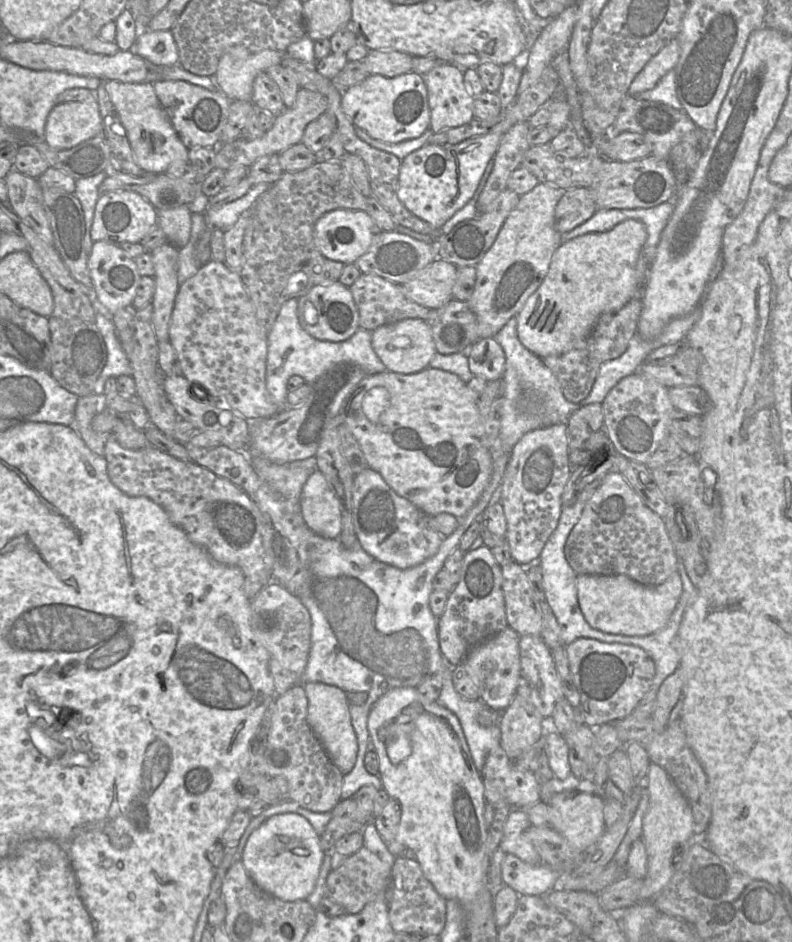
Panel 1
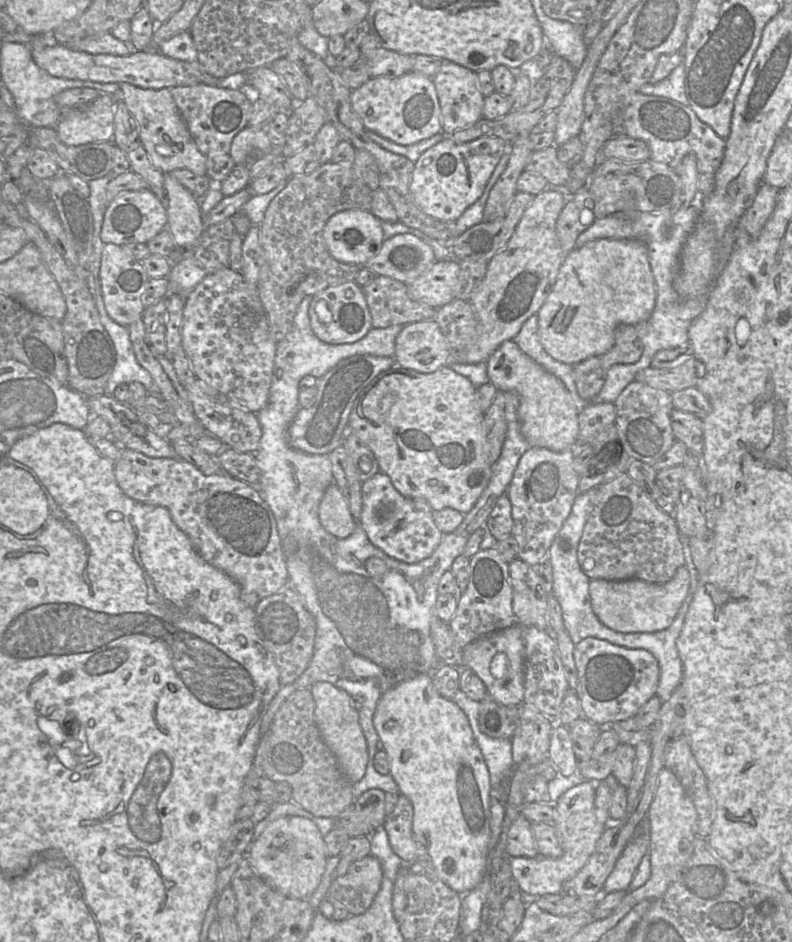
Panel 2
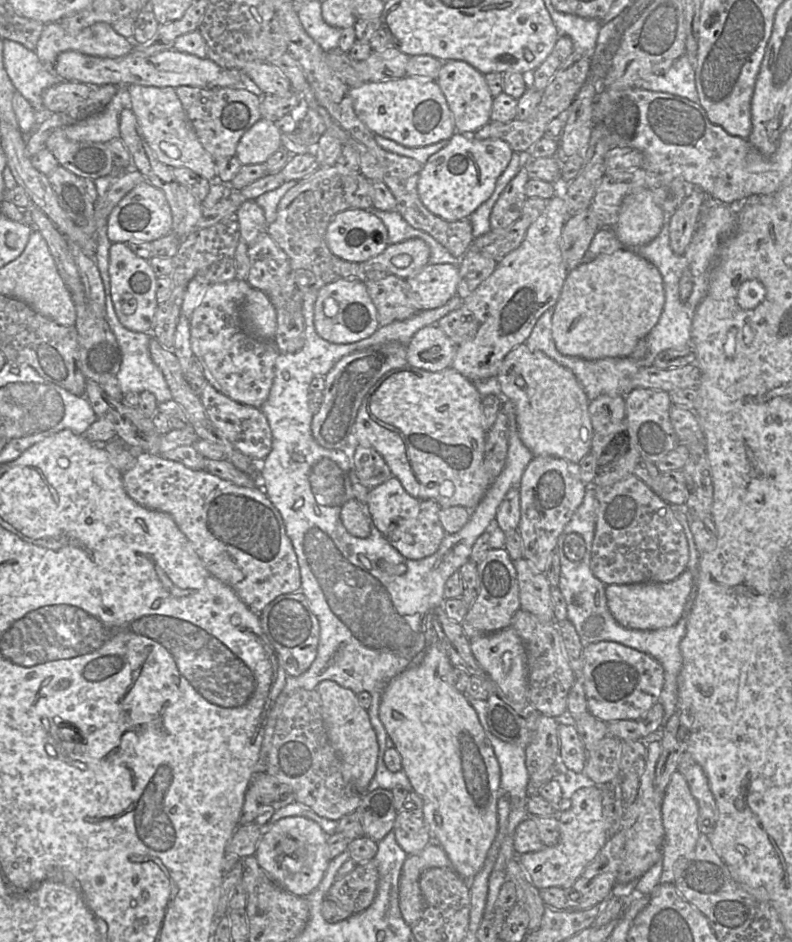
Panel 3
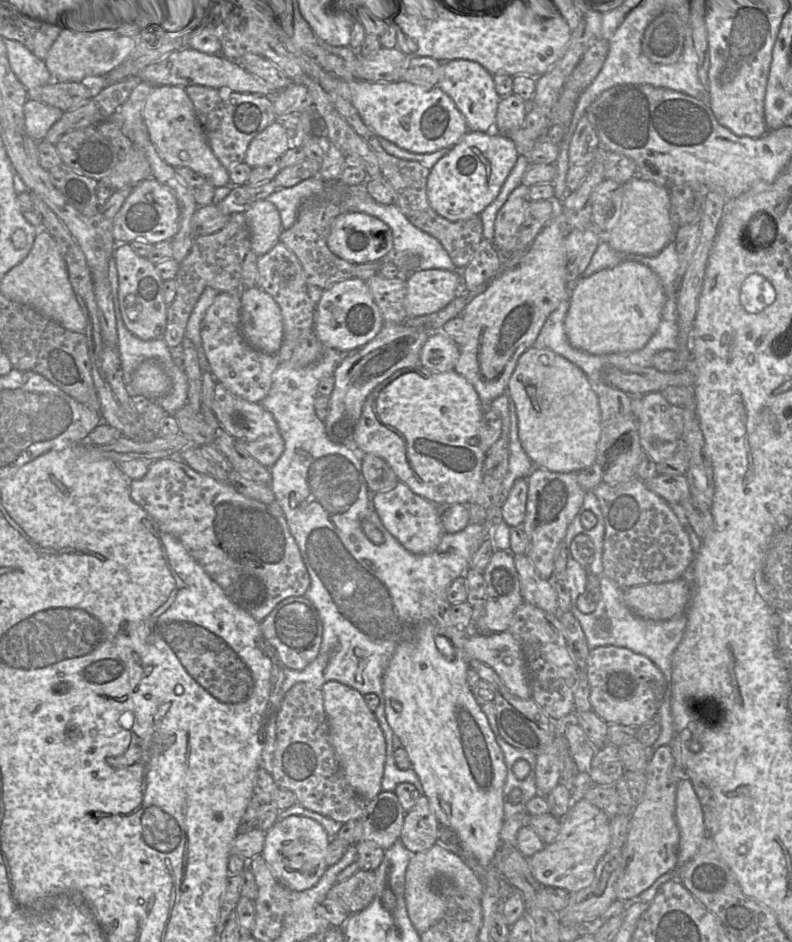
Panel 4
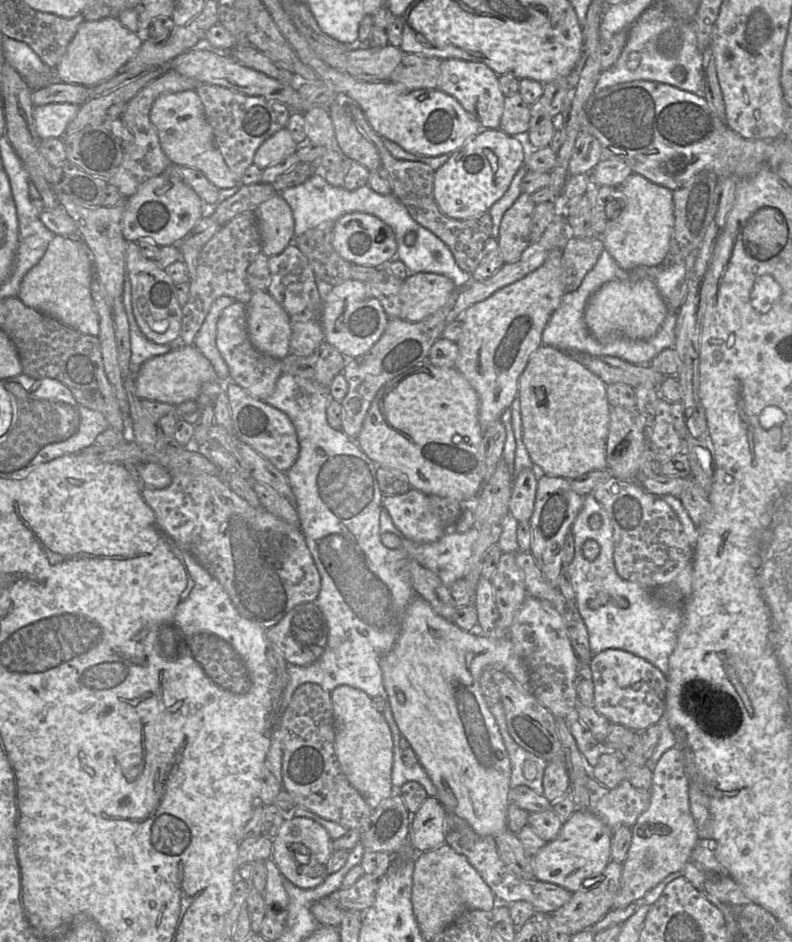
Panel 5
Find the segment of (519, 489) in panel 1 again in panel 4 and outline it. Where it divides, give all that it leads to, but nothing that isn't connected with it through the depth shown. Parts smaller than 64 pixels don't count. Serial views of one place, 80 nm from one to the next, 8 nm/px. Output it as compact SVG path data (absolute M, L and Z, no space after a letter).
M535 467L527 477L528 494L522 527L528 537L526 556L540 577L549 580L554 569L554 555L565 538L568 525L579 513L586 491L577 481L577 473L552 472Z

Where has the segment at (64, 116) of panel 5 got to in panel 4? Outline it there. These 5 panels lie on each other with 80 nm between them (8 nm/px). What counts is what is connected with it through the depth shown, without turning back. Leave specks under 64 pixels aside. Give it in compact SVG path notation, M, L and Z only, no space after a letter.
M28 99L24 104L25 128L28 135L36 141L43 140L63 113L59 108Z

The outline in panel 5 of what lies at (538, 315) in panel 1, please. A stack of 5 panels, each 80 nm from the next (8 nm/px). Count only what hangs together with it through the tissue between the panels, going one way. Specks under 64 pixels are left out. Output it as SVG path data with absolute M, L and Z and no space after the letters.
M650 279L612 280L603 284L589 299L584 320L590 333L597 339L624 336L630 339L649 339L656 334L668 306Z

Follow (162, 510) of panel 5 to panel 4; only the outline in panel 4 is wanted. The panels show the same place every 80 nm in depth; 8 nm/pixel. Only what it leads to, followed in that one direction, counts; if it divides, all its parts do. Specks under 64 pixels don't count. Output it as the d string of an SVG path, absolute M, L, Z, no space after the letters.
M167 458L151 462L146 475L142 479L132 480L130 482L130 495L132 500L139 505L164 532L176 537L194 560L196 560L204 571L224 590L226 595L236 605L249 613L258 623L262 622L282 600L294 596L305 596L311 582L309 573L303 561L300 549L290 532L287 520L281 508L276 503L265 504L246 497L230 484L201 474L179 459Z

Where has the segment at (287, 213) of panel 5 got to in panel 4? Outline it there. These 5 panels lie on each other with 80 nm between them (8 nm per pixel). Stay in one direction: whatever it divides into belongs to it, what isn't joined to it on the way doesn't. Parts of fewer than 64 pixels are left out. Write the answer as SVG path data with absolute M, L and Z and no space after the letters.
M264 199L255 202L244 214L251 235L251 250L258 255L266 254L280 242L284 230L278 209Z

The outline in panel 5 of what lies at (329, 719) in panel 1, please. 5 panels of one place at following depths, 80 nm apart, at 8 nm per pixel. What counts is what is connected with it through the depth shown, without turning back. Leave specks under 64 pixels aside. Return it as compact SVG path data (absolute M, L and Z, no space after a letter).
M340 685L330 692L335 726L335 752L350 784L365 798L372 809L393 792L393 739L383 714L364 691Z

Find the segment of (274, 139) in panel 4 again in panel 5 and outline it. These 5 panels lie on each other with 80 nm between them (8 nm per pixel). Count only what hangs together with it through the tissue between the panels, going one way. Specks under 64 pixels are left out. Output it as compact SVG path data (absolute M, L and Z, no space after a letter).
M283 128L265 140L255 153L253 164L266 168L277 164L284 157L295 153L299 144L296 143L289 131Z

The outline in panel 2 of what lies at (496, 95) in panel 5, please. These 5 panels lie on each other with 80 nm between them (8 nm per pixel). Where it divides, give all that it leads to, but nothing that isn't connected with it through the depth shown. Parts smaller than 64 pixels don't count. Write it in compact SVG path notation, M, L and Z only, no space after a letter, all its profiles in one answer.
M444 61L437 74L431 78L440 104L442 133L447 135L468 128L482 118L485 96L479 88L477 72L454 62Z

